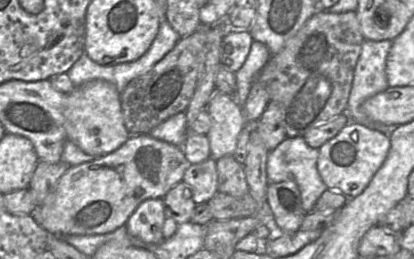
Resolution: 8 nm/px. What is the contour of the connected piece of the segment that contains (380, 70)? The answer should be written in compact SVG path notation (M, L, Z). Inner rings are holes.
M365 39L354 71L352 88L346 113L351 121L390 136L397 126L386 125L369 119L362 111L362 104L370 97L385 91L389 85L386 61L393 41Z

